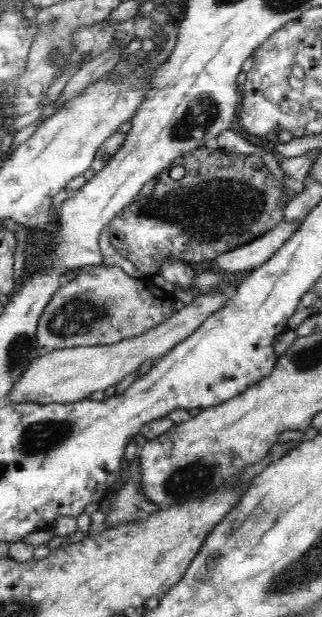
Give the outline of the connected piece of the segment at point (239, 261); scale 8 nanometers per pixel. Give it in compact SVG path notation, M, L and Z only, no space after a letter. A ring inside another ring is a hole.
M302 219L279 222L267 233L252 239L249 244L210 259L210 268L228 274L234 271L258 268L287 242L287 239L296 232L296 228L302 222Z

